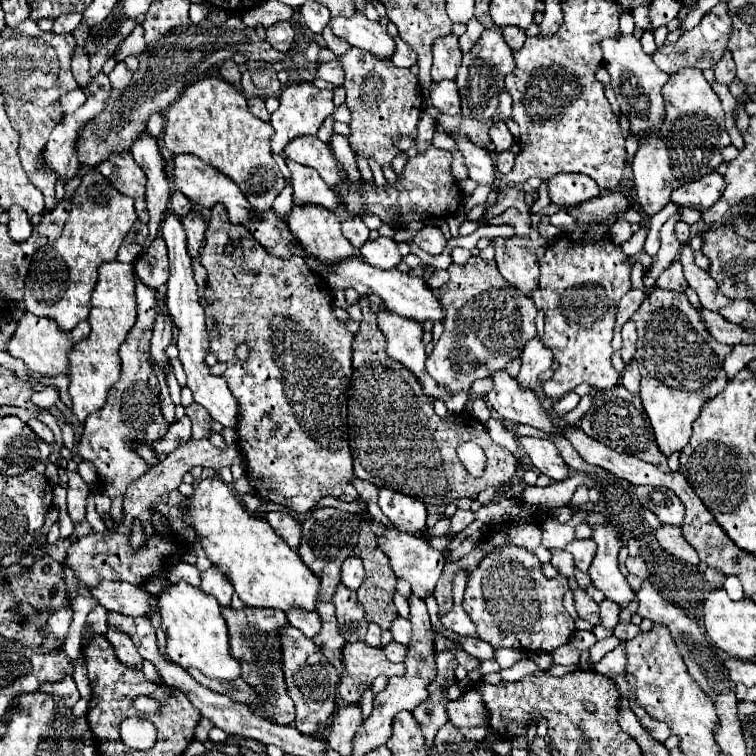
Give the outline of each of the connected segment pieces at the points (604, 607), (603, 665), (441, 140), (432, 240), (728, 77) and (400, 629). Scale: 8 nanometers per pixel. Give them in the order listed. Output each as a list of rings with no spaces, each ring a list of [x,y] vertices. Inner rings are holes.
[[[610,600],[600,602],[600,626],[616,626],[618,614],[620,614],[620,608],[614,602]]]
[[[620,640],[620,644],[618,644],[612,652],[608,652],[608,654],[594,666],[594,670],[596,670],[598,674],[602,674],[602,676],[608,676],[608,678],[614,678],[614,676],[618,676],[618,674],[624,674],[624,666],[626,666],[626,650],[624,650],[624,646],[626,646],[626,642]]]
[[[436,132],[436,136],[434,136],[434,146],[438,146],[438,148],[446,148],[448,152],[458,150],[456,142],[454,142],[448,134],[438,134],[438,132]]]
[[[424,226],[416,232],[416,236],[412,238],[412,242],[422,248],[428,254],[442,254],[444,246],[446,246],[446,238],[440,232],[440,228],[436,226]]]
[[[726,50],[724,56],[720,58],[720,62],[714,66],[714,74],[716,74],[716,80],[718,80],[720,84],[726,84],[726,86],[734,80],[736,68],[734,68],[734,60],[732,60],[730,50]]]
[[[396,618],[394,624],[392,624],[392,628],[390,628],[390,632],[392,632],[392,636],[394,636],[396,642],[408,644],[408,642],[410,642],[410,636],[412,636],[410,620],[406,620],[406,618]]]

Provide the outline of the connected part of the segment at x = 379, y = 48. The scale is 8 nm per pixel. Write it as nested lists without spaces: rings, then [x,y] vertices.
[[[354,12],[352,16],[330,18],[328,26],[338,38],[346,40],[350,46],[368,50],[378,58],[390,58],[396,48],[386,28],[378,22],[370,22],[362,12]]]

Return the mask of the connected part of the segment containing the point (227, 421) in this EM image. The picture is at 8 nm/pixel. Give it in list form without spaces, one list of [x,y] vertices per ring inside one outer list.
[[[168,212],[164,222],[160,224],[160,232],[162,232],[162,238],[168,246],[168,256],[170,256],[170,278],[166,282],[166,306],[168,306],[168,312],[174,320],[174,324],[180,328],[180,336],[178,336],[176,346],[180,350],[178,358],[180,358],[182,368],[184,368],[186,378],[188,378],[186,386],[192,390],[194,402],[202,404],[216,422],[220,422],[226,428],[236,428],[238,402],[230,394],[224,378],[210,374],[210,368],[204,362],[204,356],[208,354],[210,342],[208,342],[208,330],[206,330],[206,324],[204,324],[204,308],[200,306],[200,300],[198,300],[198,284],[194,280],[192,260],[190,260],[188,250],[186,250],[184,226],[182,226],[182,222],[176,214]]]

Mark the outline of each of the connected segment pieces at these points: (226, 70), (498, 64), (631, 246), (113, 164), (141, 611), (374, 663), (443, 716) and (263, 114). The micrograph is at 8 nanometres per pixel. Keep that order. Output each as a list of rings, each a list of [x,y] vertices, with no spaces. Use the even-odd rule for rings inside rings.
[[[234,60],[224,62],[224,64],[220,66],[220,74],[222,74],[222,78],[224,78],[226,82],[230,82],[230,84],[234,84],[234,86],[240,84],[240,72],[238,72],[238,64],[236,64]]]
[[[500,26],[486,28],[482,32],[480,40],[476,42],[476,46],[472,46],[472,50],[464,52],[462,66],[458,70],[456,84],[460,88],[462,116],[476,118],[476,120],[492,118],[492,114],[496,112],[496,106],[498,106],[496,98],[500,96],[500,90],[504,90],[504,78],[512,70],[514,70],[514,54],[512,54],[512,48],[506,46]]]
[[[642,226],[636,234],[632,234],[632,236],[630,236],[630,240],[626,240],[624,244],[620,244],[620,248],[624,250],[624,254],[626,254],[626,256],[632,256],[632,254],[640,252],[640,250],[642,250],[642,246],[644,246],[646,234],[648,234],[648,226]]]
[[[130,152],[112,154],[112,158],[96,166],[96,170],[100,170],[100,174],[104,174],[104,178],[108,178],[118,192],[134,198],[138,220],[148,222],[148,210],[146,210],[146,198],[144,198],[146,176],[140,170],[140,166],[134,162],[132,154]]]
[[[102,582],[90,592],[98,604],[110,612],[126,616],[148,616],[152,594],[144,586],[132,586],[130,582]]]
[[[354,642],[344,646],[346,672],[340,678],[338,692],[348,704],[358,704],[358,698],[372,686],[378,676],[404,676],[402,664],[390,662],[382,648],[372,648],[366,642]]]
[[[442,650],[442,652],[436,652],[436,666],[438,666],[438,676],[428,686],[428,690],[430,690],[428,700],[422,702],[412,712],[412,714],[416,714],[416,720],[422,726],[428,746],[432,746],[438,728],[448,722],[448,714],[446,714],[448,688],[456,682],[454,668],[458,666],[458,660],[450,650]]]
[[[248,98],[248,108],[250,108],[250,112],[252,112],[256,118],[260,118],[260,120],[264,120],[264,122],[270,120],[270,112],[268,112],[266,106],[264,106],[264,98]]]

